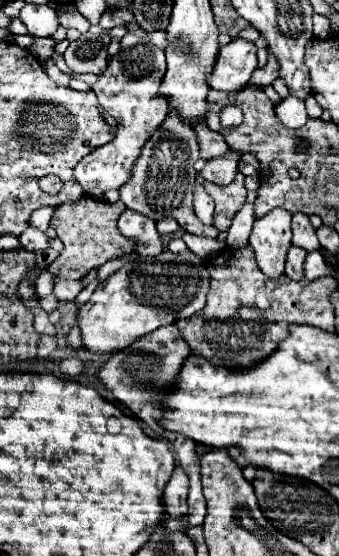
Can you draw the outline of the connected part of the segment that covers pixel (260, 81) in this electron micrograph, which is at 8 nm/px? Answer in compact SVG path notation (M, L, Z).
M268 57L266 67L258 69L258 71L250 77L248 83L254 85L254 87L258 87L258 89L262 89L262 87L266 87L266 85L272 85L272 83L276 81L276 77L278 77L278 65L274 65L274 57Z

